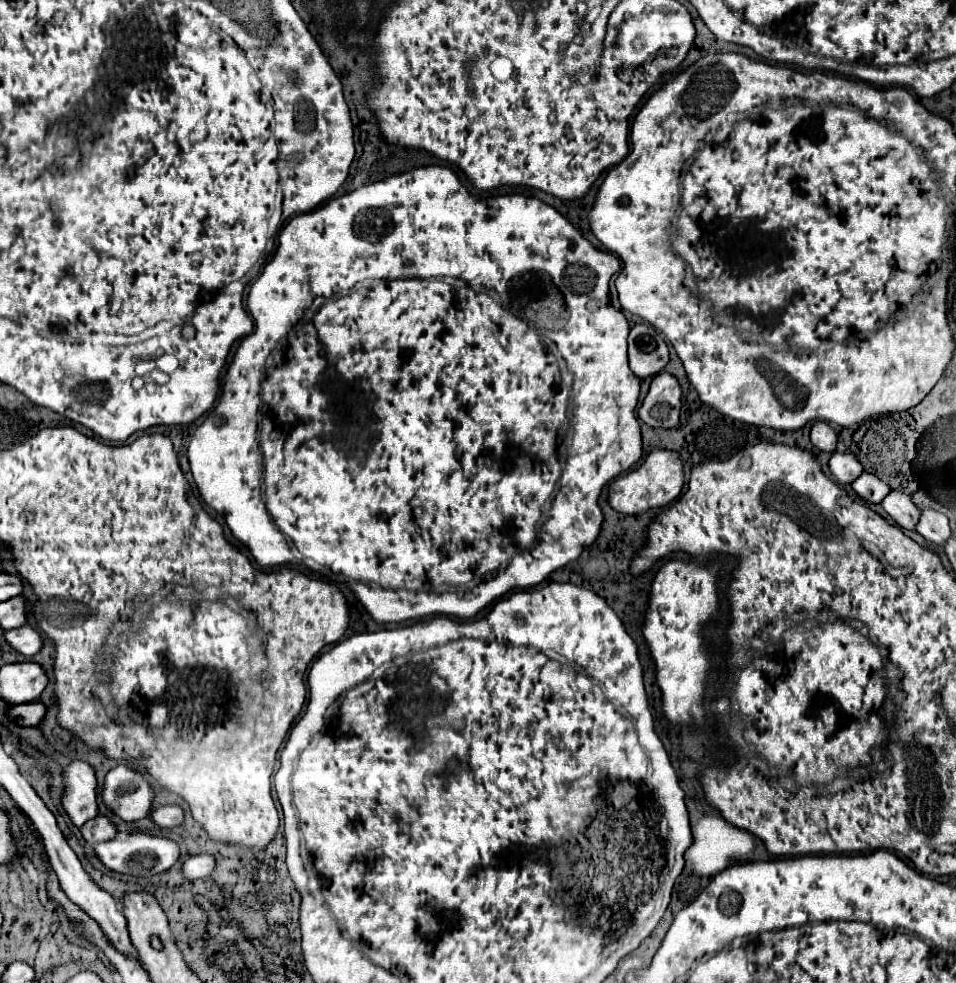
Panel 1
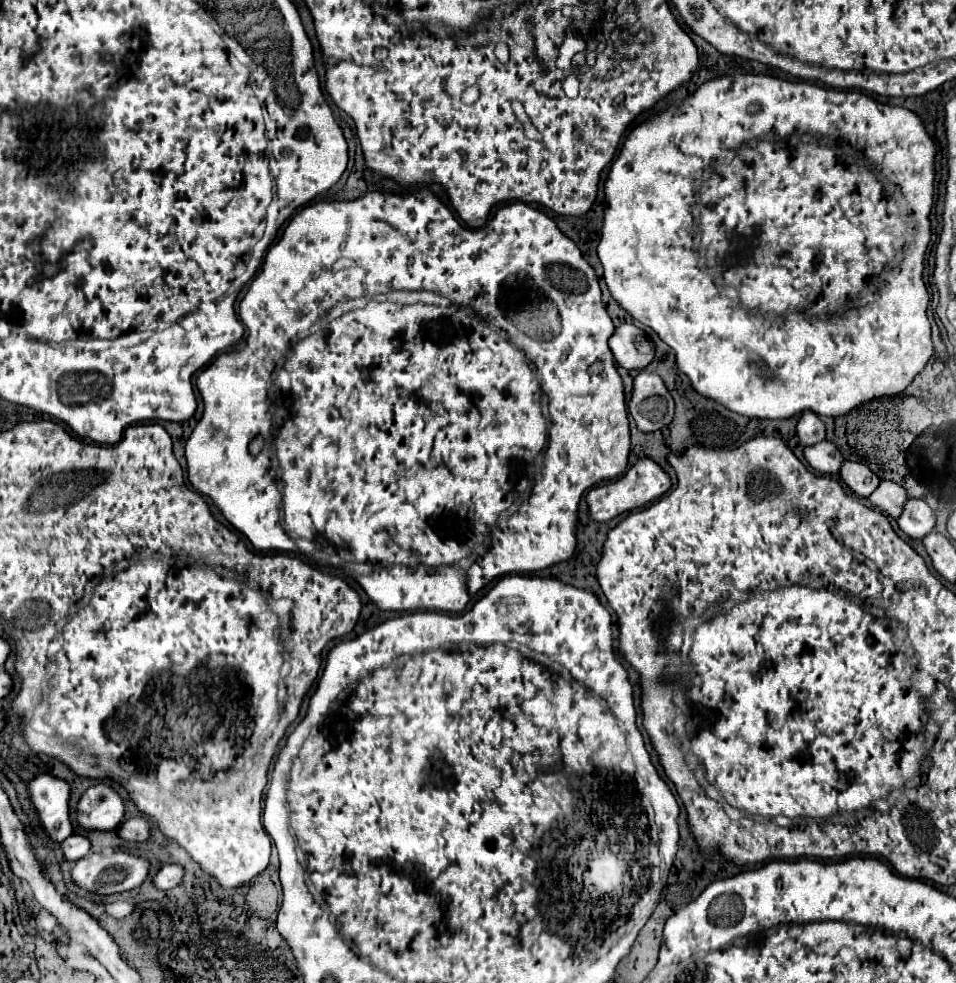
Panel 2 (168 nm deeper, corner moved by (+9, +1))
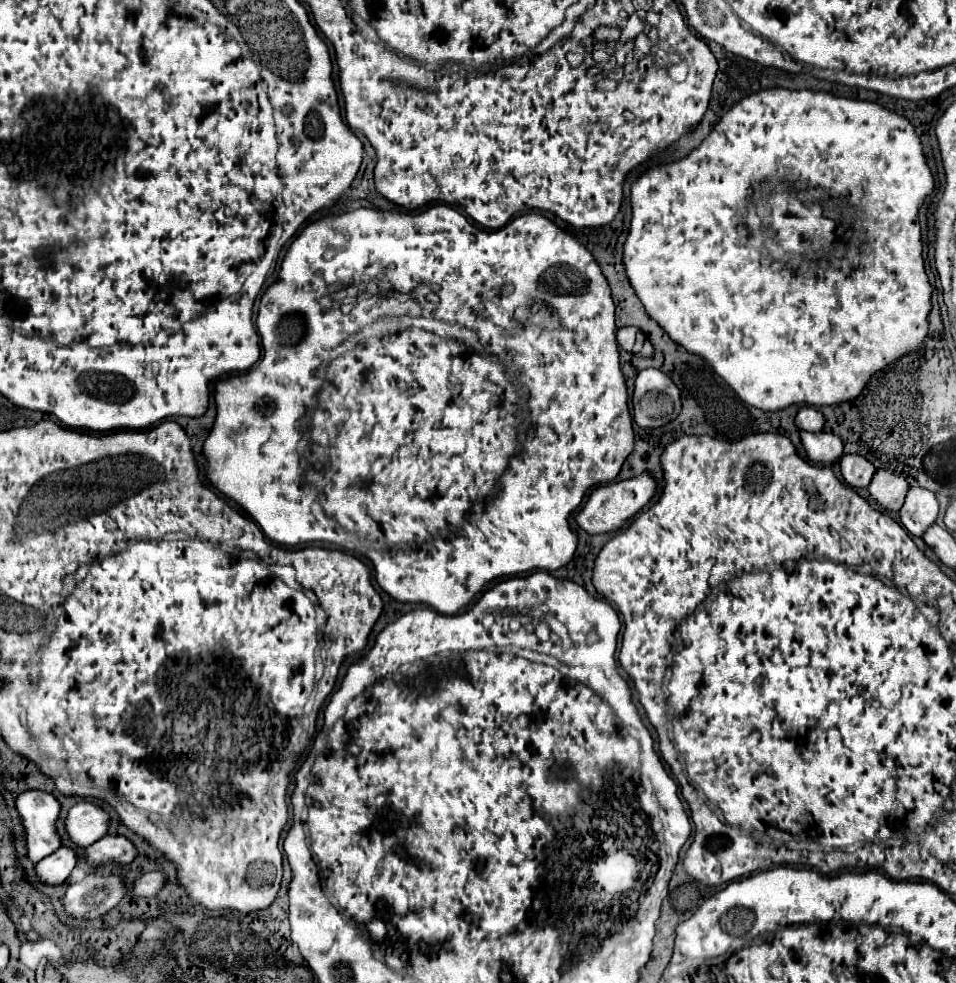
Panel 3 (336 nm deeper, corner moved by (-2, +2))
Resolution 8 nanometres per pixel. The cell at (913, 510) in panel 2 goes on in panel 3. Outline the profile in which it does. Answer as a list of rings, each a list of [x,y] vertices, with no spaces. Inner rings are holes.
[[[909,487],[905,503],[899,511],[901,525],[911,533],[921,537],[929,525],[935,523],[939,513],[939,503],[935,495],[923,487]]]

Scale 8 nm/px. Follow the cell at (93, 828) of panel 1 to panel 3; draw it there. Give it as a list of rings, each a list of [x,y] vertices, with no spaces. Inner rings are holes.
[[[61,847],[55,853],[51,853],[49,857],[41,859],[35,865],[35,873],[37,873],[37,879],[43,885],[53,885],[55,887],[55,885],[61,885],[69,877],[75,863],[77,863],[75,851],[67,849],[67,847]]]

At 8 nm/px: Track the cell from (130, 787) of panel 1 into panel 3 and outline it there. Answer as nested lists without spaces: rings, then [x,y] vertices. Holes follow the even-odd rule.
[[[81,799],[77,805],[73,805],[65,817],[65,831],[69,839],[79,847],[89,847],[97,839],[101,839],[109,825],[109,815],[89,803],[87,799]]]

